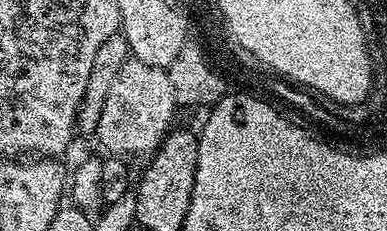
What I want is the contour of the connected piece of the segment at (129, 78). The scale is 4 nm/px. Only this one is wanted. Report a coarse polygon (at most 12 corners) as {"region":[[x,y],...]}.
{"region":[[129,58],[95,133],[108,155],[148,157],[170,131],[177,89]]}

